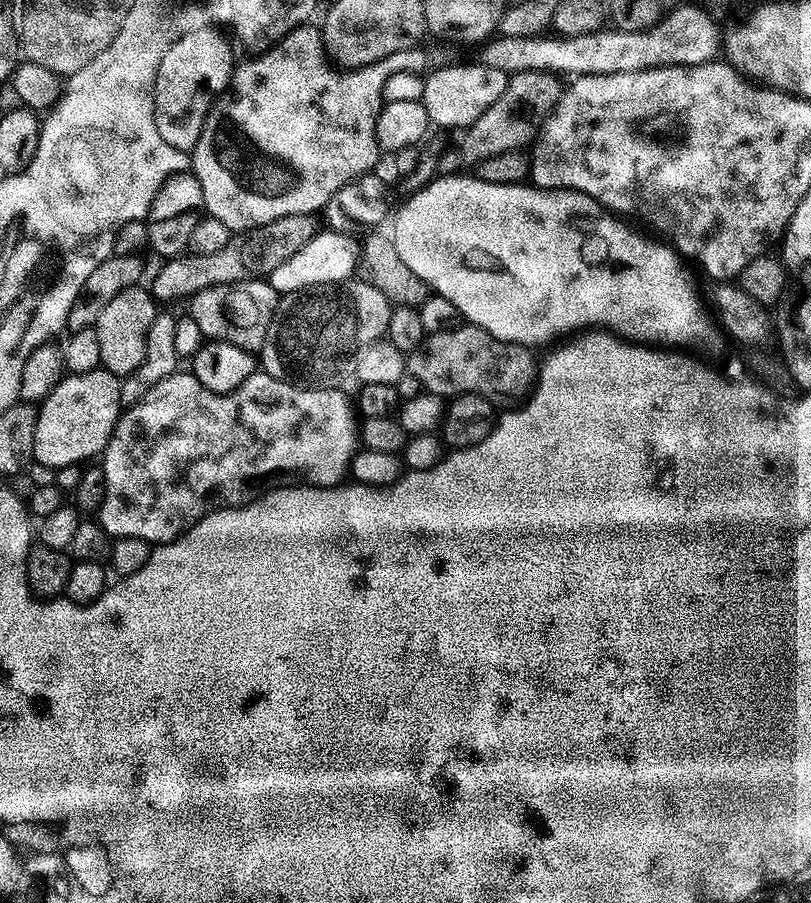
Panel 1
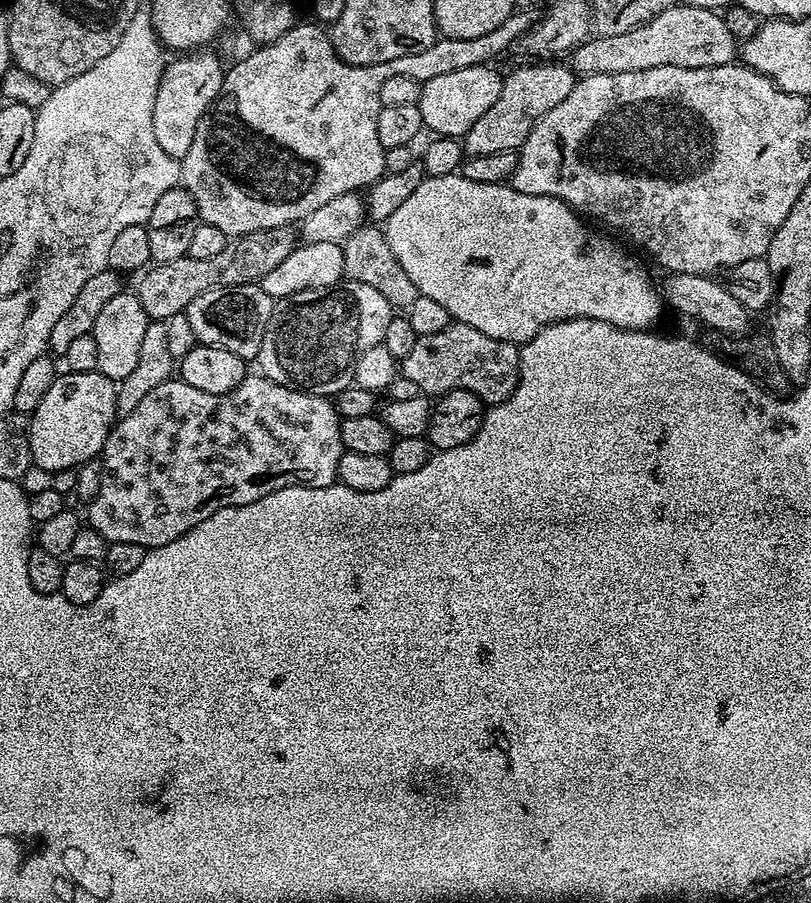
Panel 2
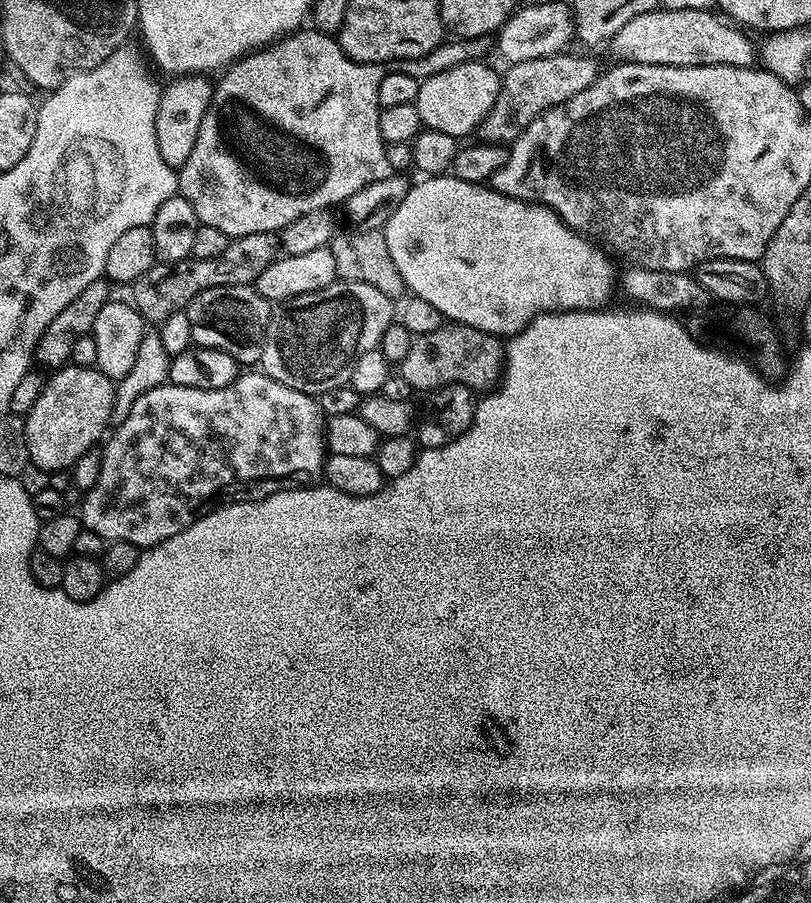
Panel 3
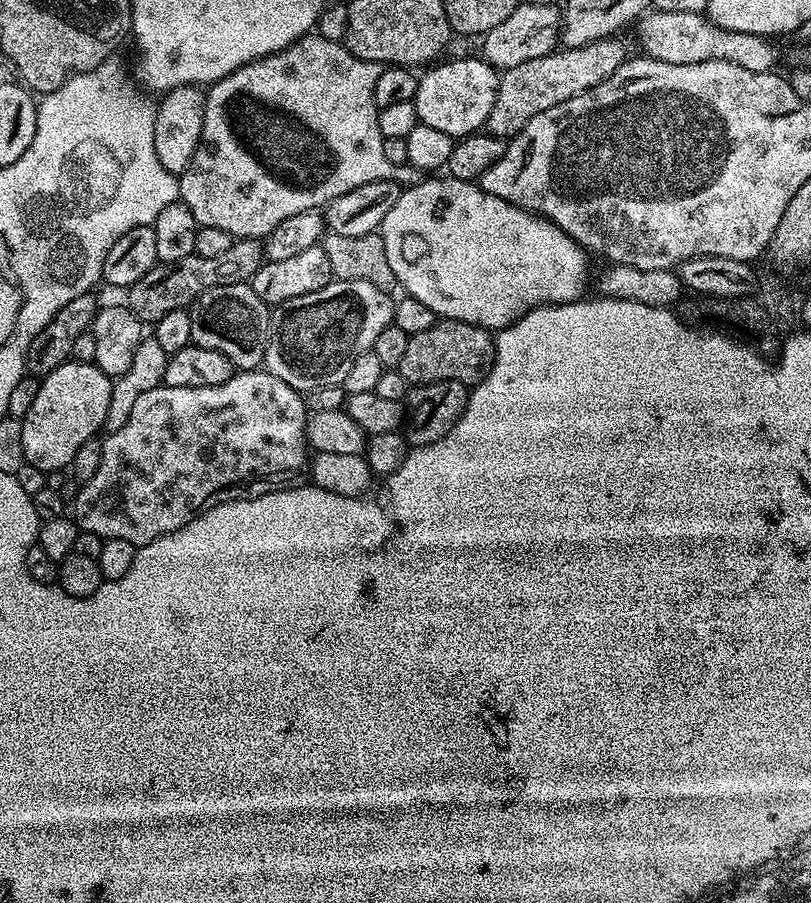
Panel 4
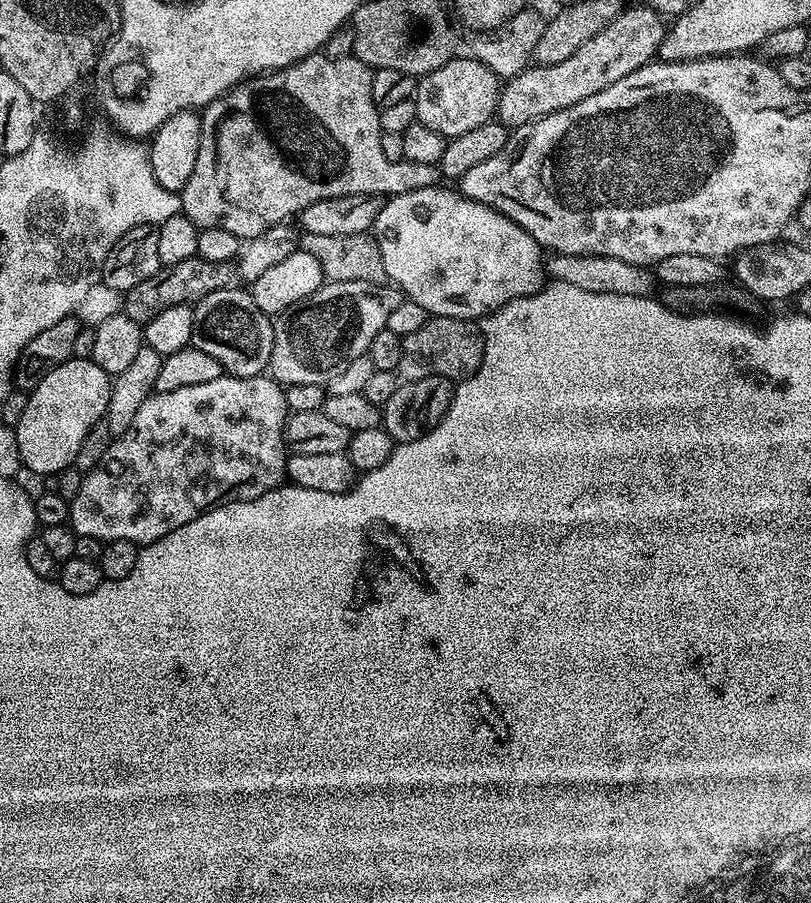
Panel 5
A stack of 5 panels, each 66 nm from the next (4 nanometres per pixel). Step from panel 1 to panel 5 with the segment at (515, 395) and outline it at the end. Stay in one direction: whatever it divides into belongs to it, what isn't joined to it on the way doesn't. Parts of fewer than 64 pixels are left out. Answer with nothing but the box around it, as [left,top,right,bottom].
[398,315,484,382]

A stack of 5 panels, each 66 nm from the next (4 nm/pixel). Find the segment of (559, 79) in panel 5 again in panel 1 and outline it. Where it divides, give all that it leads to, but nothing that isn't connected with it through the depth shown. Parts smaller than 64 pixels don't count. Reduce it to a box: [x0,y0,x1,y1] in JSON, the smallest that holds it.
[458,72,562,166]

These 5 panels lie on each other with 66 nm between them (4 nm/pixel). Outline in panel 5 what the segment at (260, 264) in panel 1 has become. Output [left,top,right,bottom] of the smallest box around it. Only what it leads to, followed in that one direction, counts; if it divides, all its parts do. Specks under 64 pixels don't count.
[123,255,234,326]

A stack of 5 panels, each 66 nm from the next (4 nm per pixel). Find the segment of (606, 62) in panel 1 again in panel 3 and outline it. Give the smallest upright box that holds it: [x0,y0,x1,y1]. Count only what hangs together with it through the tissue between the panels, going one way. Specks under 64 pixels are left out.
[608,8,757,68]

